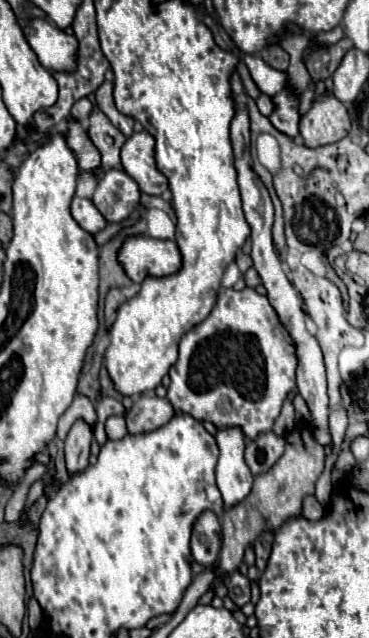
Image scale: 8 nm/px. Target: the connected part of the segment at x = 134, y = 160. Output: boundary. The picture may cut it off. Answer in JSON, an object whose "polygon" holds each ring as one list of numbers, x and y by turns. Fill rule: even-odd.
{"polygon":[[133,133,121,147,121,163,127,175,135,179,147,195,163,195,169,185,155,165,155,139,147,133]]}

